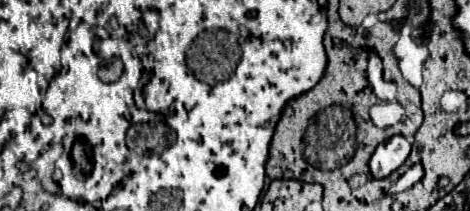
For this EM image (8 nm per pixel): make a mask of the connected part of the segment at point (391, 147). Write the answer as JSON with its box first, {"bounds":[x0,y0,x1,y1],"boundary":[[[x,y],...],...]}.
{"bounds":[370,135,410,179],"boundary":[[[394,135],[376,147],[370,159],[370,171],[376,179],[388,177],[406,161],[408,155],[410,155],[408,139],[404,135]]]}

